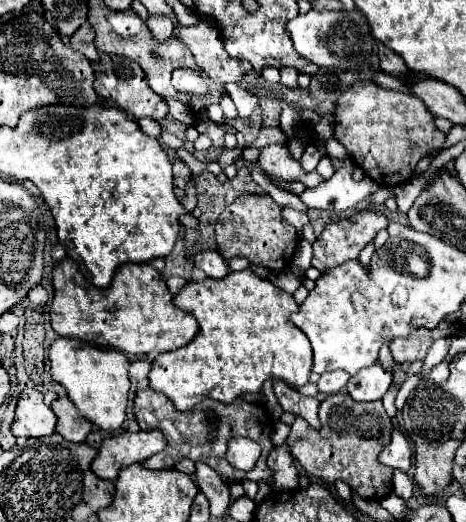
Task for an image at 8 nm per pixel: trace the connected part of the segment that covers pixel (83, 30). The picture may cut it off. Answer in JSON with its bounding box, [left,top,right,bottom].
[70,21,98,61]

